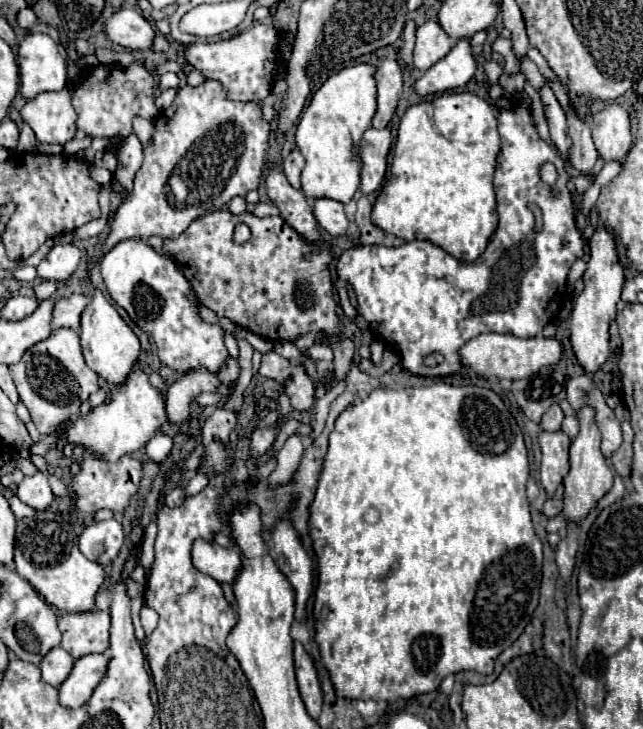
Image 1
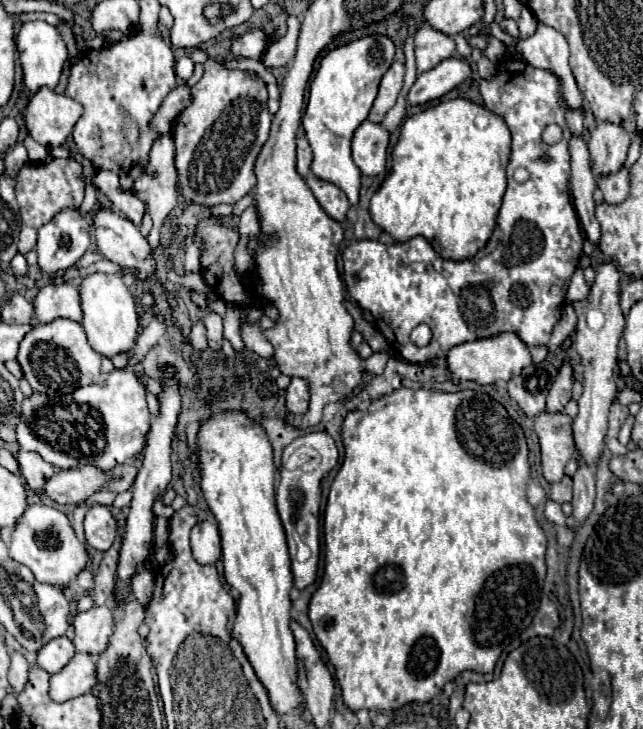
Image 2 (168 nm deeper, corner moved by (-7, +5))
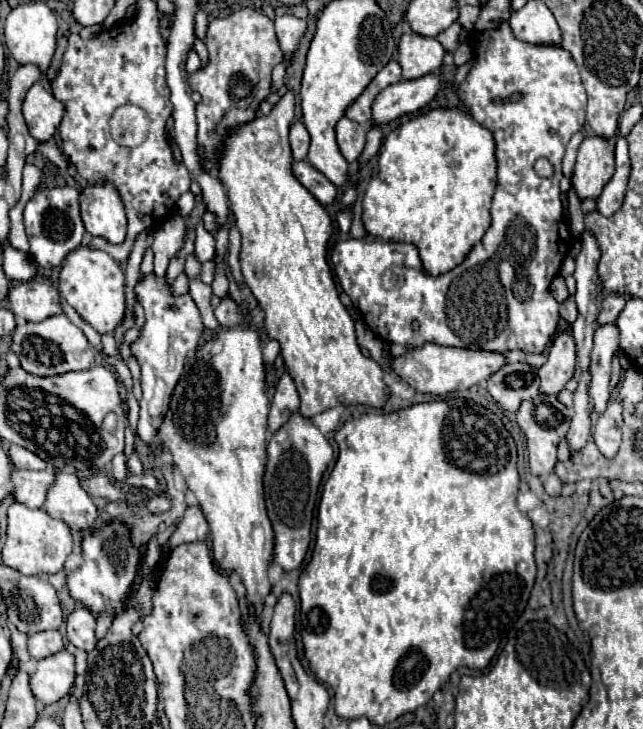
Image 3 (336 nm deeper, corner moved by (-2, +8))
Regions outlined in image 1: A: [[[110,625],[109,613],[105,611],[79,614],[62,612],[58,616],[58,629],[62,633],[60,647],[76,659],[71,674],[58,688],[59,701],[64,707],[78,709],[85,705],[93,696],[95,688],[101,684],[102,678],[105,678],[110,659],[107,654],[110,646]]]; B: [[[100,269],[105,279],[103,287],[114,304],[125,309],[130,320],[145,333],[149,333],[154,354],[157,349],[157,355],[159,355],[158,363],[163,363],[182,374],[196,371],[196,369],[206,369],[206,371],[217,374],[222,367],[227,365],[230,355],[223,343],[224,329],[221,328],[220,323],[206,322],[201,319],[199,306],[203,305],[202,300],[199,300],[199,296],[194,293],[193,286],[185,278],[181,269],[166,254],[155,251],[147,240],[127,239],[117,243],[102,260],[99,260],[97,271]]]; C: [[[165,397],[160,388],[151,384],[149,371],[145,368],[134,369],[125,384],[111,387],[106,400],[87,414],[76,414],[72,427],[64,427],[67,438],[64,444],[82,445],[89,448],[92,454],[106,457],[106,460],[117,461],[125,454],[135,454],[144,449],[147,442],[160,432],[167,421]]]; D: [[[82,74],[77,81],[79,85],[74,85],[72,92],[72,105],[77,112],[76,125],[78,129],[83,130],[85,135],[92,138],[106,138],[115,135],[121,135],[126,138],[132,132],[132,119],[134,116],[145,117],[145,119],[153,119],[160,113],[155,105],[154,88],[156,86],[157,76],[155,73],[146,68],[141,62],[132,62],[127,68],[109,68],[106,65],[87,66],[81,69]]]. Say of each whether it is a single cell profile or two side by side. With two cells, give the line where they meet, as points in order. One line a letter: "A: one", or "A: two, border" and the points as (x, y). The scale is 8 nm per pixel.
A: two, border (106, 653), (90, 653), (76, 659)
B: one
C: one
D: one

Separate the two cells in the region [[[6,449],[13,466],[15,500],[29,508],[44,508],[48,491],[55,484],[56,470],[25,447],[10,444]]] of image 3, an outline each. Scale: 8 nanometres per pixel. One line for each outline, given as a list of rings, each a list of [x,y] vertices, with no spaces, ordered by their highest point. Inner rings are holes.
[[[10,444],[6,447],[8,456],[11,459],[13,468],[18,470],[45,470],[48,468],[45,461],[39,455],[31,453],[25,449],[25,447],[20,447],[20,445]]]
[[[13,468],[13,496],[29,508],[44,508],[49,489],[55,484],[54,468],[45,470],[18,470]]]

